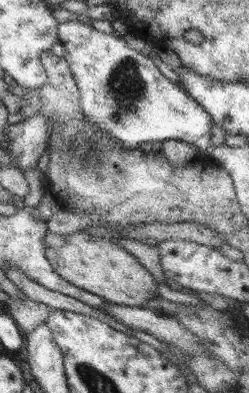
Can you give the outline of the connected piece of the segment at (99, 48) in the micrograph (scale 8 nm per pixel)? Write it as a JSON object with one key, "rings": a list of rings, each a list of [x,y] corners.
{"rings":[[[79,19],[59,23],[59,42],[65,50],[64,58],[79,86],[79,103],[85,117],[97,128],[117,140],[119,145],[129,149],[142,149],[145,142],[165,140],[182,141],[197,146],[202,152],[212,147],[210,128],[213,127],[211,116],[180,85],[172,83],[154,65],[151,58],[130,48],[121,35],[98,32],[88,23]]]}

